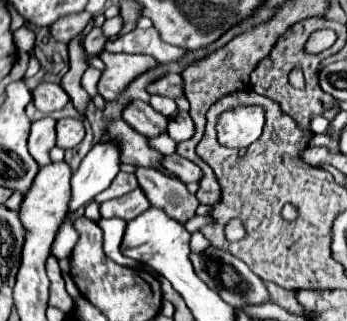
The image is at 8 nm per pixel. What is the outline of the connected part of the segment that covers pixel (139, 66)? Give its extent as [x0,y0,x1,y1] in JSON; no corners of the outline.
[97,53,157,101]

